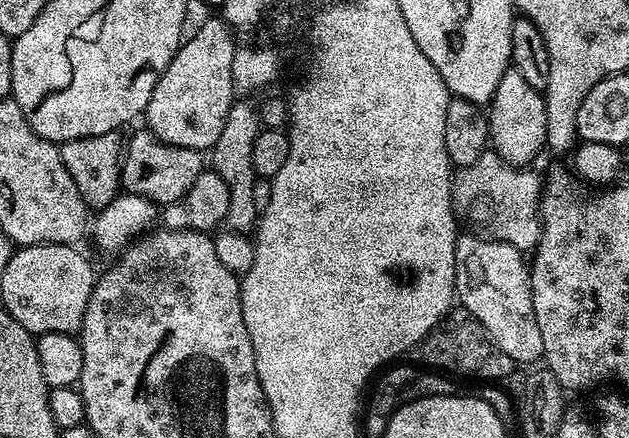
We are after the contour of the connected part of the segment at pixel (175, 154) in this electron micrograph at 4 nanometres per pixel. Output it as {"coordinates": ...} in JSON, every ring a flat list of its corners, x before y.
{"coordinates":[[141,128,132,139,122,146,120,159,120,184,127,193,142,196,155,202,157,207,164,208,171,202,183,203,190,192,194,180,206,168,206,158,203,153,194,148,178,148,166,144,153,136,151,130]]}

